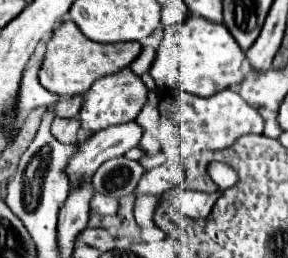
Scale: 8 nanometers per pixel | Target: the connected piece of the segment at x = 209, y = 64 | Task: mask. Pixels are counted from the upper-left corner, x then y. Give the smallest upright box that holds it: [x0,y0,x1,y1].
[151,17,245,97]

